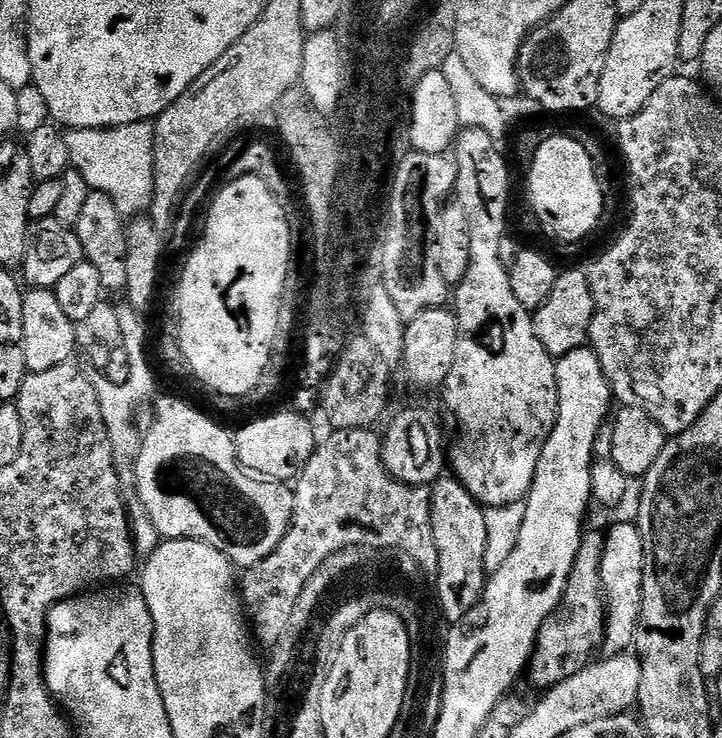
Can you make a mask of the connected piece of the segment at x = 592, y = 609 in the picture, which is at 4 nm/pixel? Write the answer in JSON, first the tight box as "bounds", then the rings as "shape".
{"bounds":[526,531,606,690],"shape":[[[585,531],[578,546],[578,558],[574,558],[574,566],[570,570],[562,606],[550,618],[546,618],[546,622],[542,622],[542,630],[538,630],[536,651],[528,661],[526,680],[539,690],[547,690],[566,682],[566,678],[578,674],[593,663],[594,657],[601,651],[606,619],[606,597],[602,586],[604,538],[603,531]]]}

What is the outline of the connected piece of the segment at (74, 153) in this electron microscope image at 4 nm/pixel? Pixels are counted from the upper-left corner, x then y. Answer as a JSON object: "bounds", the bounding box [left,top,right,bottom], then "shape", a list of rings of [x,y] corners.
{"bounds":[64,120,155,217],"shape":[[[143,120],[113,128],[70,128],[64,132],[72,167],[86,178],[93,192],[110,194],[118,214],[143,217],[152,207],[154,194],[155,123]]]}

